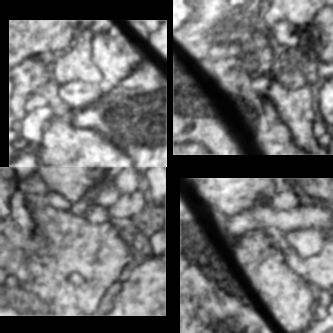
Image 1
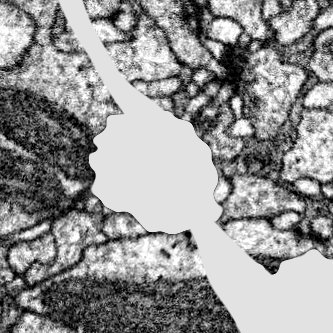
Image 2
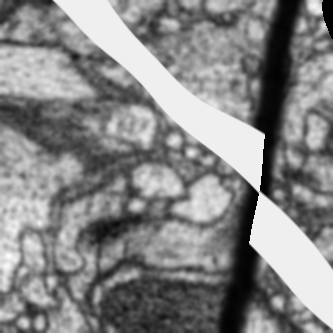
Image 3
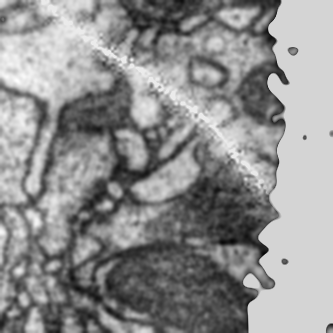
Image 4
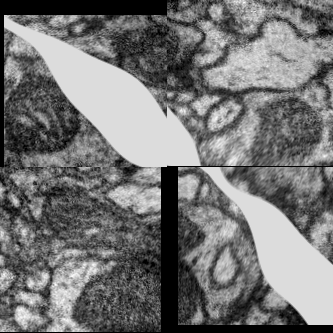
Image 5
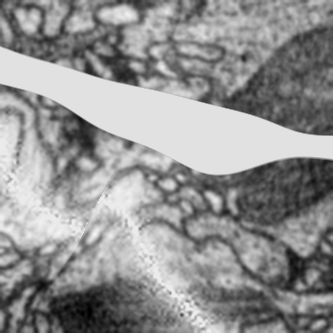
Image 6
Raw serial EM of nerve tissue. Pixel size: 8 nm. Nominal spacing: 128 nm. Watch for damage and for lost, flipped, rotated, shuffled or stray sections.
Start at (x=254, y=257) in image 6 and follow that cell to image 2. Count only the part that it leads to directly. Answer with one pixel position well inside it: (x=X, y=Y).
(x=74, y=231)

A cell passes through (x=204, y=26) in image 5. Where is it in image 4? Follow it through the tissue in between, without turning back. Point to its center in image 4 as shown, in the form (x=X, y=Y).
(x=146, y=38)

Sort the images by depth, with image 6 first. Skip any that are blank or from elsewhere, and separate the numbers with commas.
6, 2, 1, 3, 4, 5

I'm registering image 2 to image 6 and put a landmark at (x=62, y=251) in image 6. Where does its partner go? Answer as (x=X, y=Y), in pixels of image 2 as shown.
(x=287, y=194)

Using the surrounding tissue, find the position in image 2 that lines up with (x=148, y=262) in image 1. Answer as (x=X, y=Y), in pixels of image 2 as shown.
(x=331, y=85)

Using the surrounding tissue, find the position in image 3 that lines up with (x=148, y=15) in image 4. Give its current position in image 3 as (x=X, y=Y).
(x=185, y=0)

